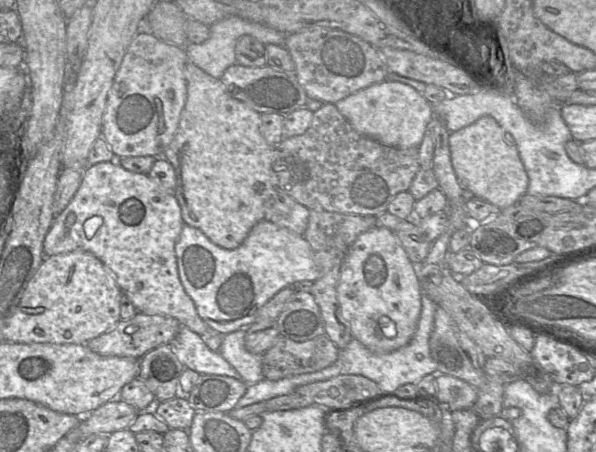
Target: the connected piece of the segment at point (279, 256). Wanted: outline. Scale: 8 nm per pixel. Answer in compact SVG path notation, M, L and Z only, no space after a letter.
M266 219L256 223L235 249L222 248L199 229L184 224L175 253L181 284L193 300L199 317L224 335L253 324L257 311L281 289L319 278L308 241Z

